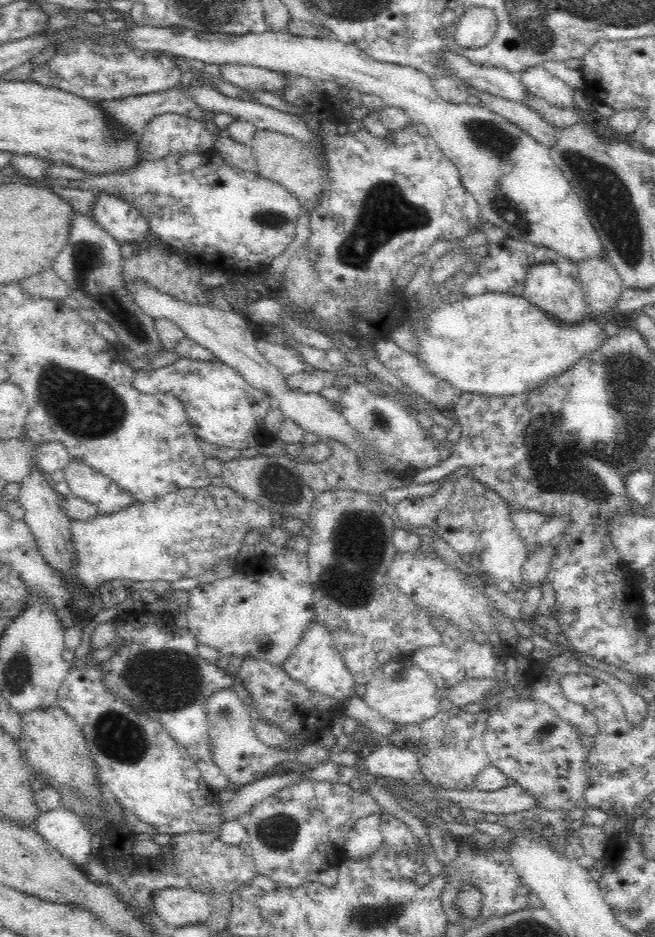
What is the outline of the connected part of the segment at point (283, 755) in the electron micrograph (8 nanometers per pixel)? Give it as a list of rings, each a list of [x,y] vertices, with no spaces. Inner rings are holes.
[[[231,688],[216,690],[208,698],[207,710],[210,726],[208,741],[212,745],[214,763],[228,777],[230,783],[238,785],[238,788],[266,777],[269,770],[278,765],[284,765],[286,762],[298,762],[312,768],[320,765],[330,755],[328,748],[322,748],[317,742],[296,751],[266,746],[253,732],[253,722],[249,717],[250,710]]]

